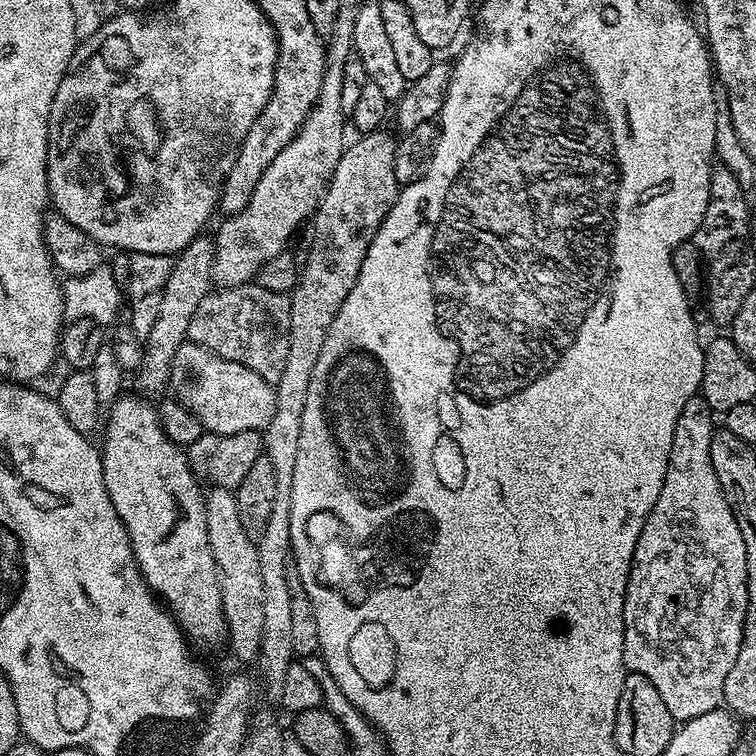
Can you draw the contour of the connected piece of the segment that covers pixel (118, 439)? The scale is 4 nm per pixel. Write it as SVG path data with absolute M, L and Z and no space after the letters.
M119 395L106 412L108 425L104 428L102 443L106 490L110 494L110 502L114 502L114 510L118 510L118 518L122 518L122 526L126 526L132 553L148 587L172 613L176 625L195 647L197 644L200 648L216 648L227 641L228 627L222 610L220 575L214 554L210 554L210 538L206 538L205 493L190 470L185 449L166 438L160 425L159 411L153 405L151 408L143 395L135 395Z

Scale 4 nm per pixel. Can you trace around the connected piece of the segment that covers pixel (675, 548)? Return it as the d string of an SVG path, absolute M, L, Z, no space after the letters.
M697 394L682 406L682 414L678 414L678 426L674 426L674 442L670 446L670 458L666 478L662 482L662 494L658 494L658 502L654 510L646 518L642 526L642 534L638 534L638 542L632 559L632 569L628 575L628 593L624 599L624 666L628 672L637 672L650 682L654 682L654 690L666 702L666 710L670 710L673 721L693 720L702 714L710 714L710 710L721 707L724 703L724 687L726 674L738 659L738 650L742 646L744 619L748 609L748 571L746 570L746 542L742 542L742 530L738 530L738 522L730 510L730 502L718 482L718 474L714 474L714 462L710 462L710 438L714 431L712 425L714 413L704 400Z

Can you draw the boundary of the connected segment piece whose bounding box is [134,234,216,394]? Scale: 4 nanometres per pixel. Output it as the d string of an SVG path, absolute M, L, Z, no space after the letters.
M201 234L190 241L172 261L170 276L164 288L159 291L158 319L150 326L150 334L142 341L144 357L134 372L136 384L141 393L160 392L168 384L168 375L173 375L174 365L178 360L180 345L185 343L190 330L190 318L194 318L194 310L198 310L198 302L213 291L214 281L212 267L216 260L216 246L207 235Z

